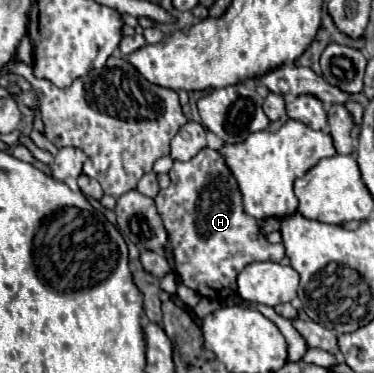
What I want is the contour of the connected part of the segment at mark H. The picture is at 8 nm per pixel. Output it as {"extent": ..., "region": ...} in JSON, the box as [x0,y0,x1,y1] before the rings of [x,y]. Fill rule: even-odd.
{"extent":[154,147,284,301],"region":[[[206,147],[190,161],[174,161],[170,169],[170,179],[170,187],[162,189],[154,201],[168,231],[168,241],[174,253],[174,269],[186,287],[194,289],[202,297],[222,301],[236,295],[236,275],[248,263],[280,261],[284,257],[284,245],[270,245],[260,233],[256,219],[244,215],[244,209],[240,207],[240,191],[236,187],[236,179],[232,179],[232,173],[228,171],[228,167],[224,167],[224,159],[220,159],[218,151]]]}

